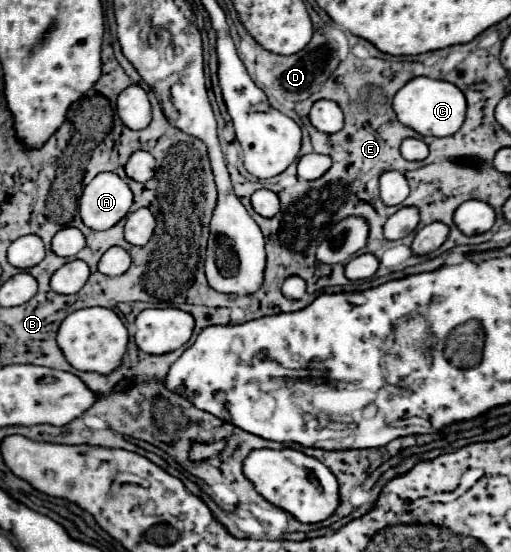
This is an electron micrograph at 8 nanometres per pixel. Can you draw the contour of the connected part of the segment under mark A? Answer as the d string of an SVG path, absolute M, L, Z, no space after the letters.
M113 172L95 176L79 198L79 214L87 228L109 230L115 226L131 208L131 188Z

